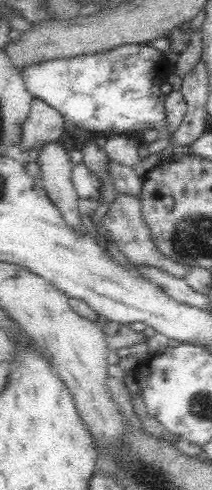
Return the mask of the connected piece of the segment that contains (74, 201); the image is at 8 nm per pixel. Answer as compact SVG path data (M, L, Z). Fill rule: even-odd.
M60 140L45 142L38 148L39 156L35 162L41 169L39 178L49 199L63 215L67 226L79 233L87 233L79 218L78 195L72 183L74 165L68 151Z

